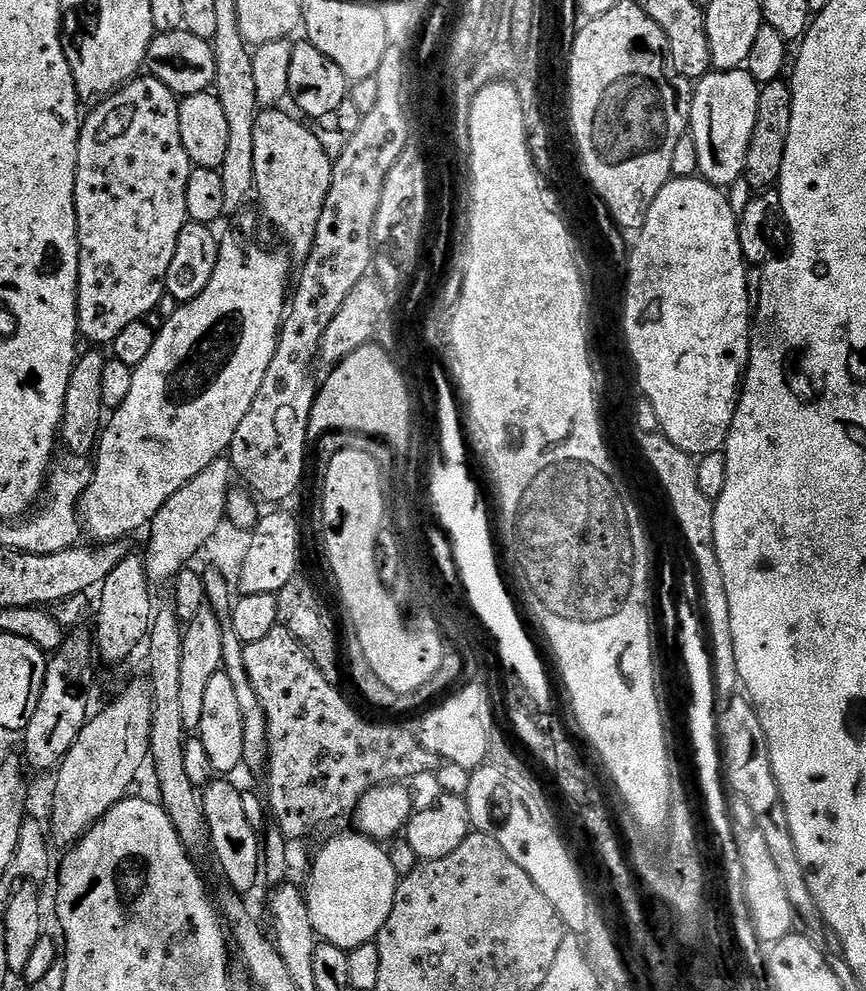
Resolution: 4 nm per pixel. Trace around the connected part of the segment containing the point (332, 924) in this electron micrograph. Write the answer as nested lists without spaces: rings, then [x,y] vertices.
[[[355,830],[326,841],[312,864],[306,887],[310,922],[317,937],[345,950],[373,943],[396,904],[397,883],[388,853],[377,841]]]

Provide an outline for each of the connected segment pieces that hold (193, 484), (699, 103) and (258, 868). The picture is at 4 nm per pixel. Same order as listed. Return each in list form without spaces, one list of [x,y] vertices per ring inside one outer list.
[[[221,458],[210,462],[202,474],[190,478],[190,482],[186,482],[186,486],[182,486],[182,490],[168,499],[162,510],[158,510],[146,532],[148,553],[142,556],[149,585],[167,585],[177,572],[193,563],[192,559],[204,547],[207,549],[216,540],[228,515],[228,493],[233,487],[234,469],[231,459]]]
[[[736,68],[732,72],[713,70],[695,81],[690,134],[694,138],[694,146],[698,146],[699,175],[721,190],[743,177],[754,122],[758,122],[759,93],[760,85],[744,68]]]
[[[214,778],[209,784],[203,785],[200,801],[204,807],[205,822],[208,823],[211,838],[210,852],[216,855],[220,863],[220,872],[225,876],[227,887],[238,893],[248,891],[262,876],[262,836],[250,821],[242,806],[243,791],[231,784],[231,779]]]

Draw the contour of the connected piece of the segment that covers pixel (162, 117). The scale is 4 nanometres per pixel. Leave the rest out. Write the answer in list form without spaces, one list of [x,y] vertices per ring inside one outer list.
[[[140,74],[128,81],[122,88],[116,89],[115,92],[103,97],[99,101],[100,104],[92,113],[83,117],[80,126],[80,141],[78,142],[78,166],[76,167],[76,217],[78,218],[78,242],[80,243],[80,281],[78,282],[78,298],[76,299],[76,309],[78,310],[78,322],[80,323],[80,336],[88,339],[92,346],[108,346],[111,345],[114,338],[118,338],[118,334],[122,334],[122,330],[126,330],[126,326],[130,326],[130,322],[138,322],[145,318],[151,317],[151,312],[160,304],[160,299],[165,299],[164,279],[166,278],[166,270],[170,270],[170,262],[174,259],[174,246],[178,246],[178,234],[182,234],[182,226],[189,223],[188,211],[186,210],[186,182],[190,182],[190,174],[193,170],[193,162],[186,154],[186,146],[182,146],[182,134],[178,130],[178,114],[180,113],[180,100],[170,91],[162,82],[158,82],[151,74]]]

